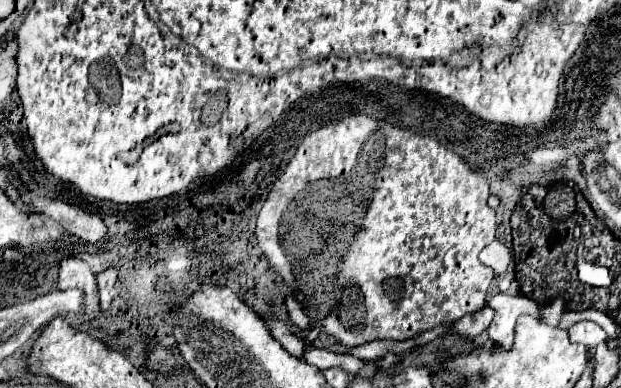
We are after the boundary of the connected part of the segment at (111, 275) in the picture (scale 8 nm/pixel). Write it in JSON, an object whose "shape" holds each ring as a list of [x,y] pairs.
{"shape":[[[109,267],[101,273],[97,273],[97,285],[99,285],[99,297],[101,297],[101,309],[109,311],[111,309],[111,299],[113,299],[113,285],[117,281],[117,269]]]}

